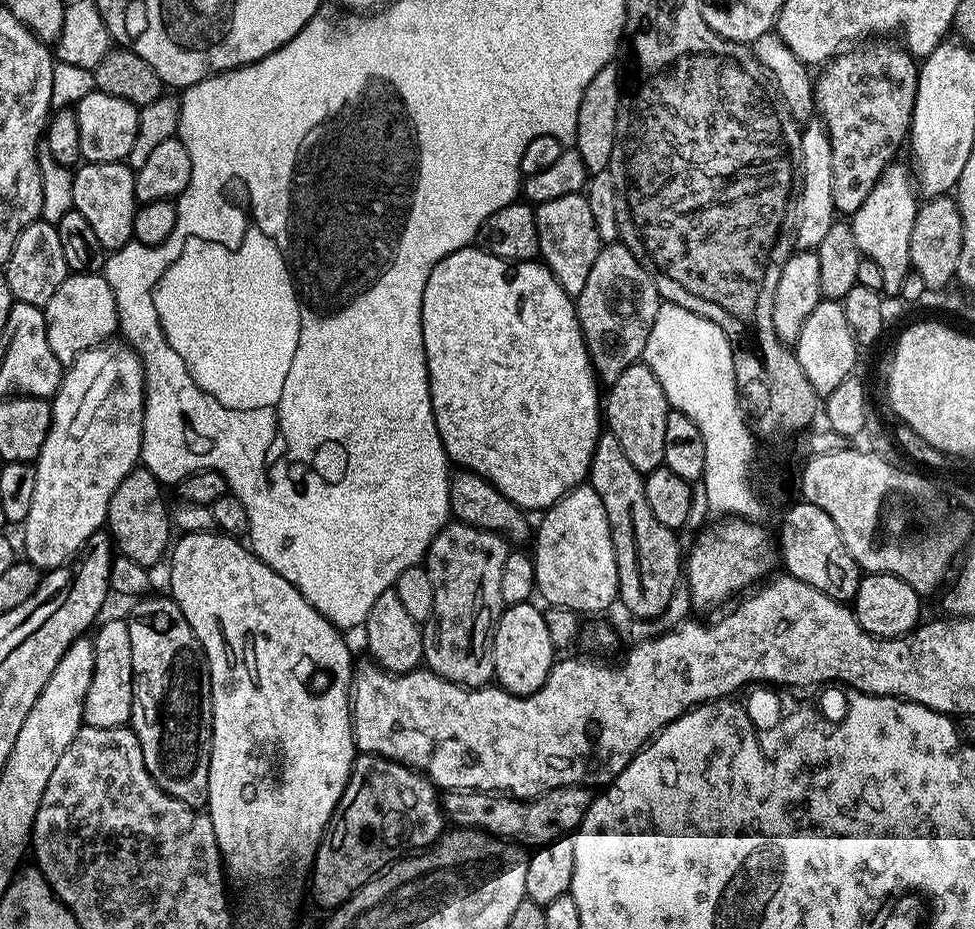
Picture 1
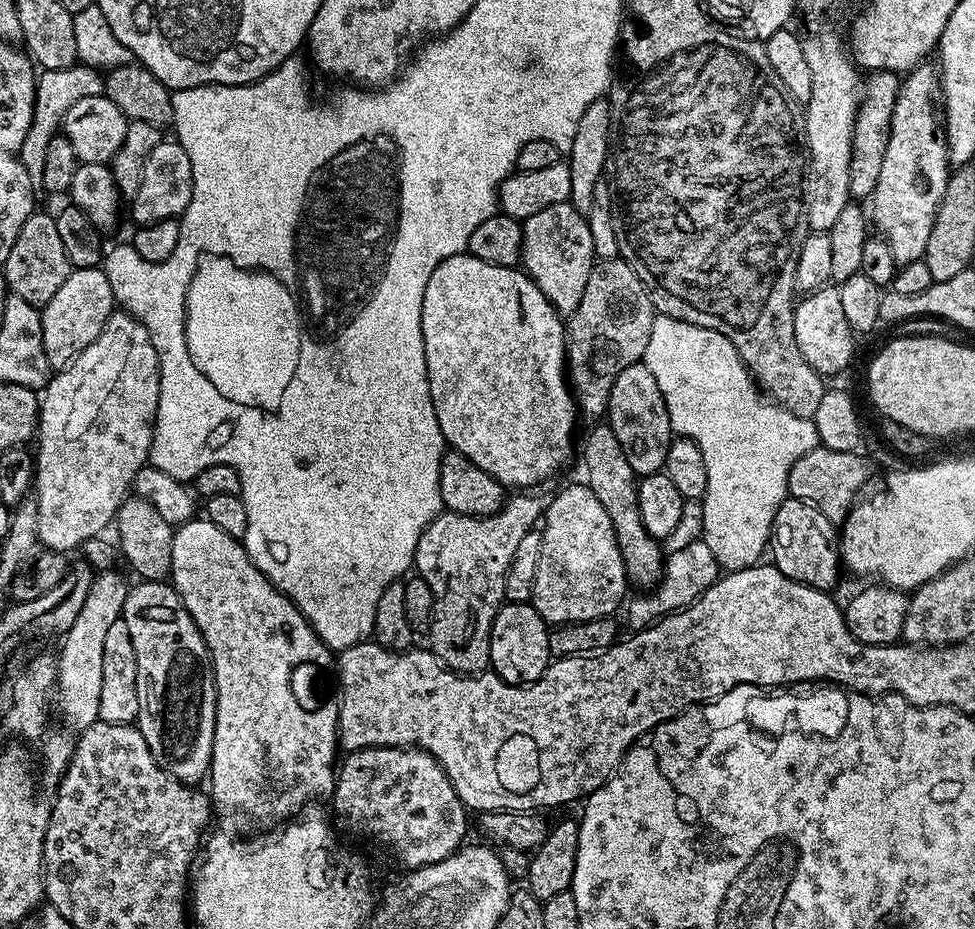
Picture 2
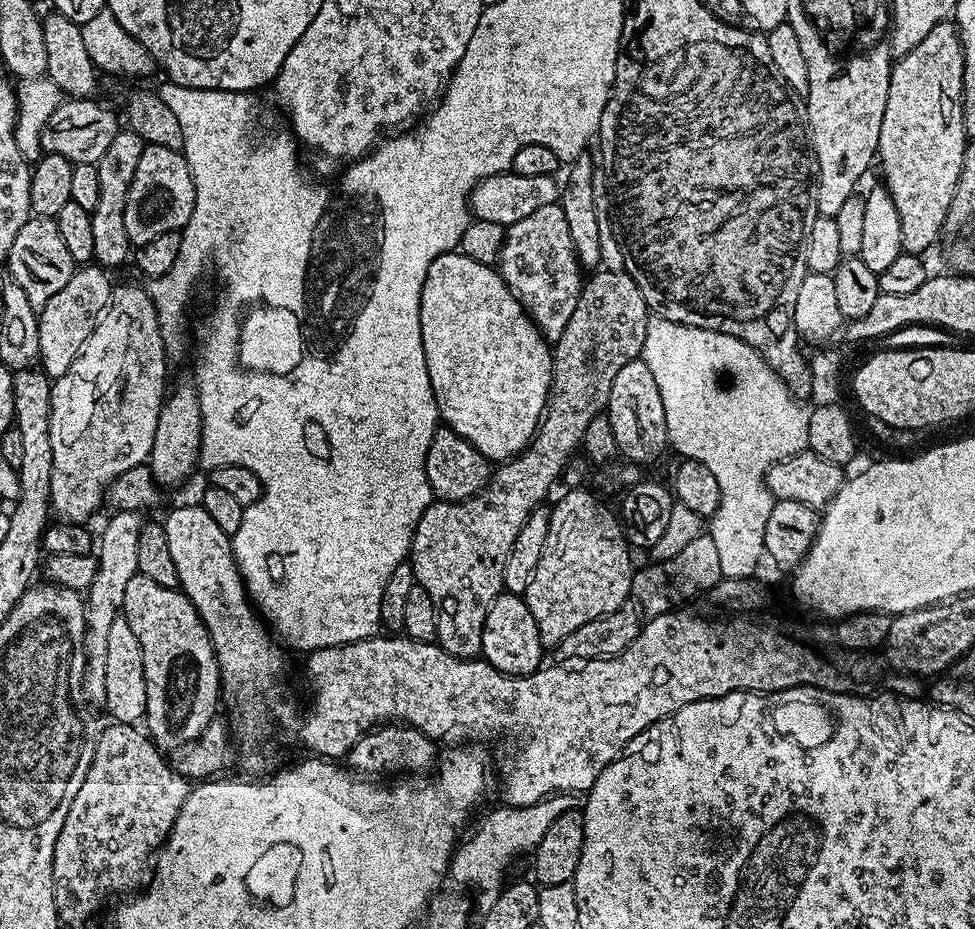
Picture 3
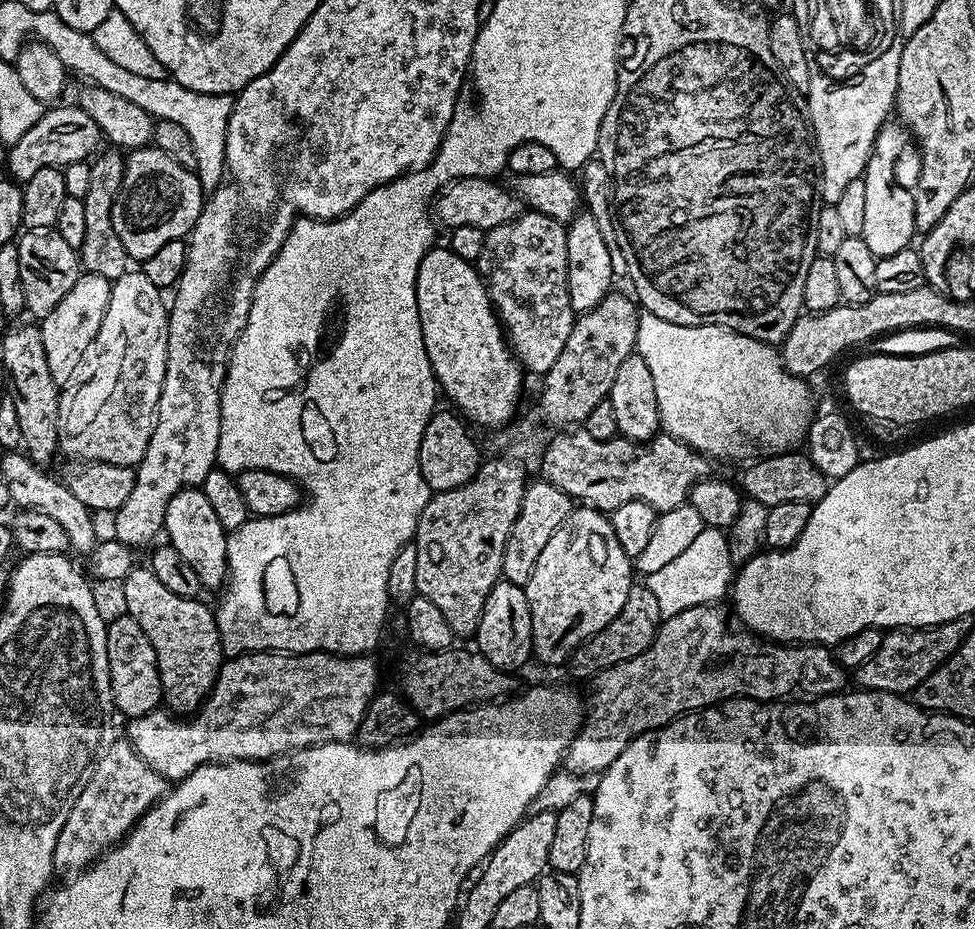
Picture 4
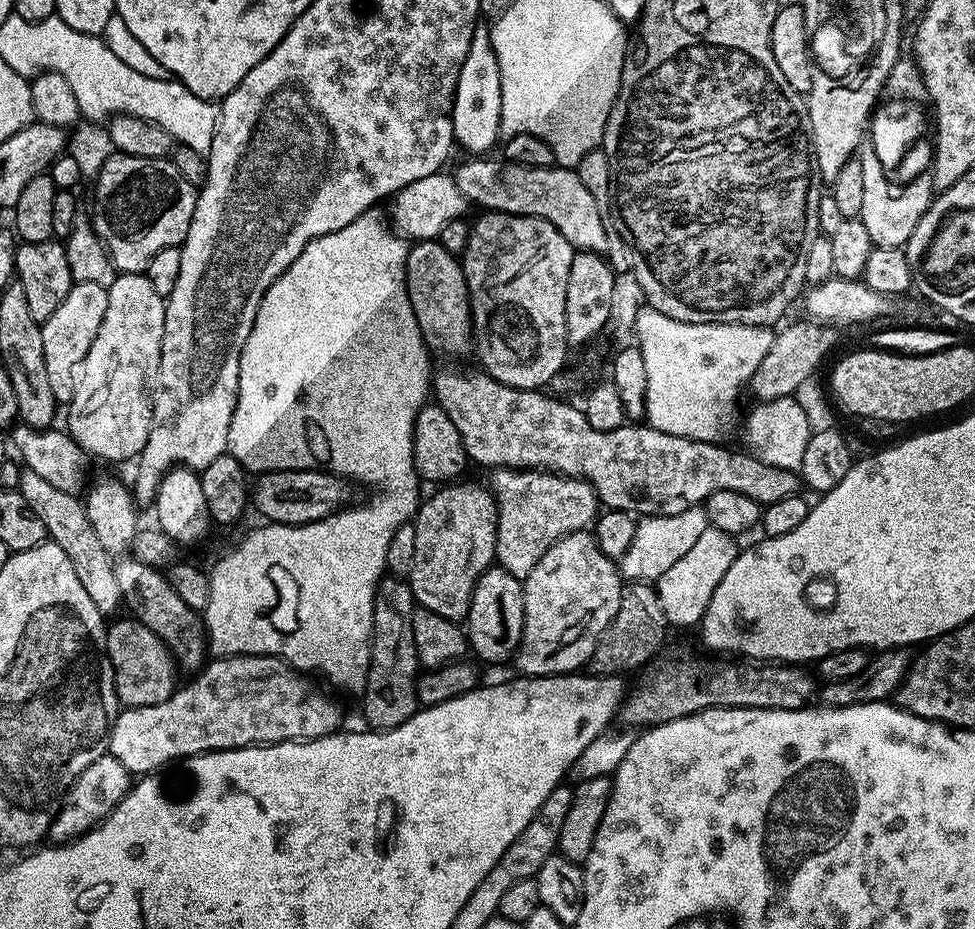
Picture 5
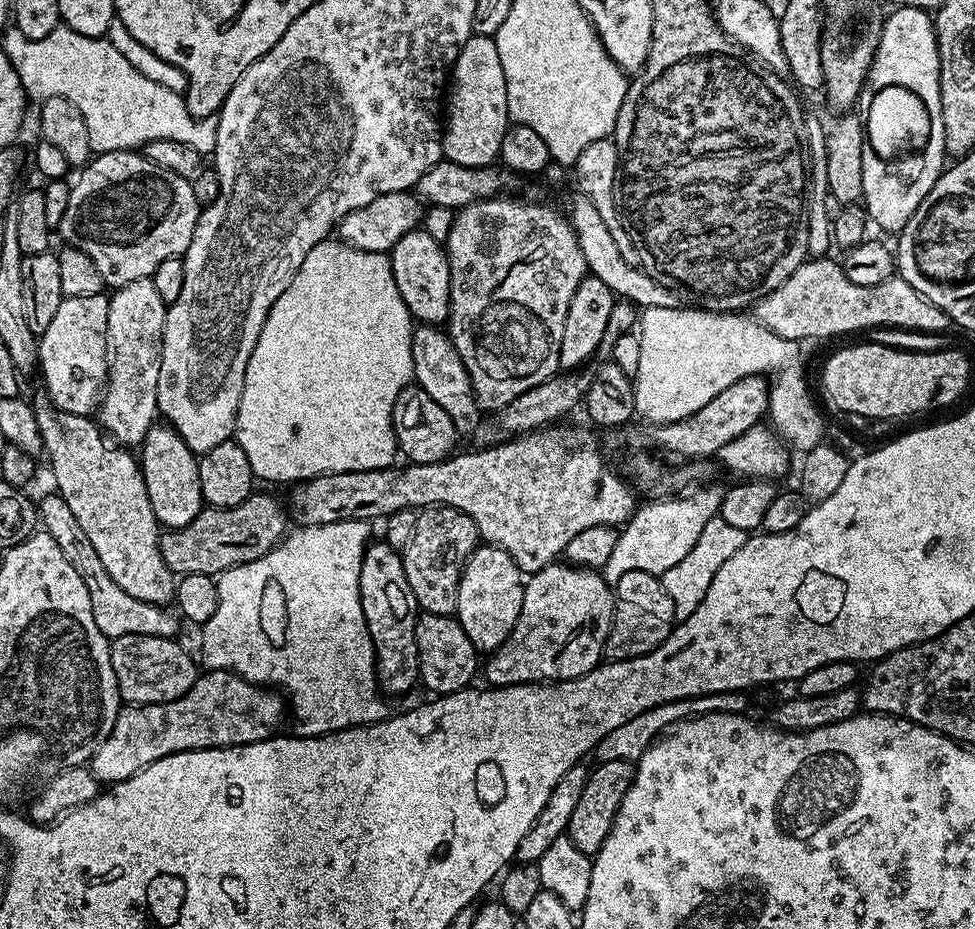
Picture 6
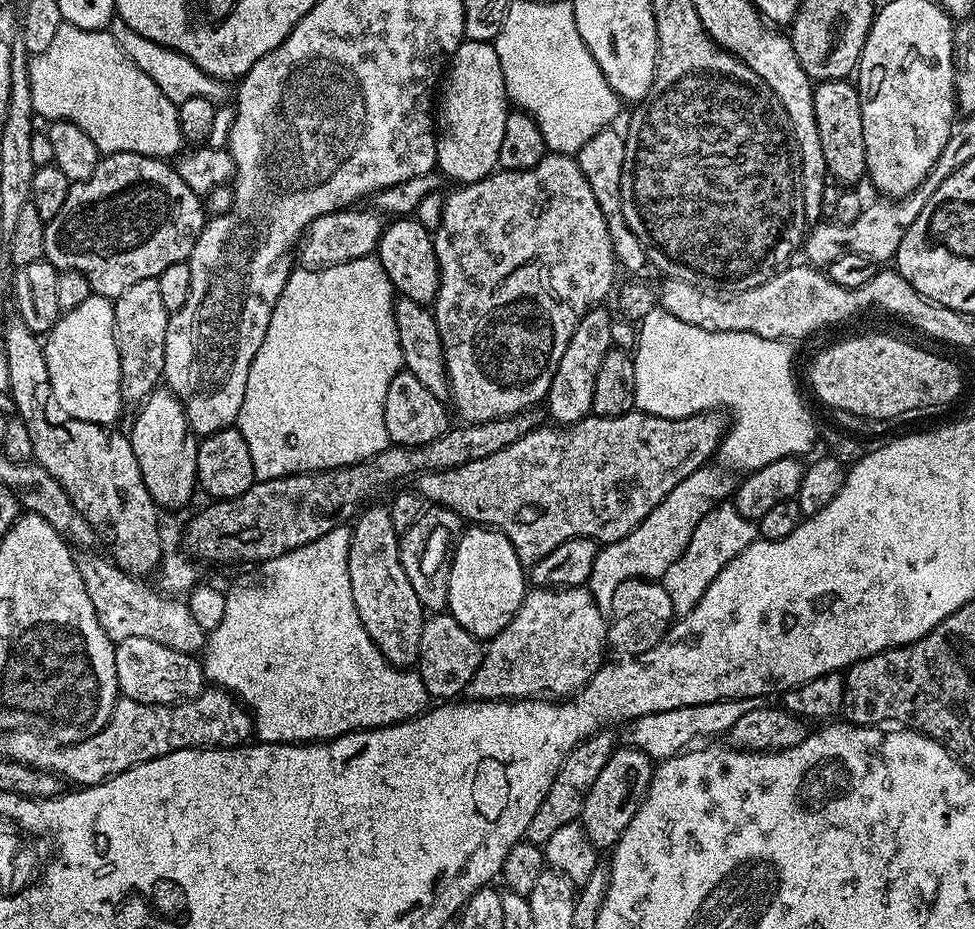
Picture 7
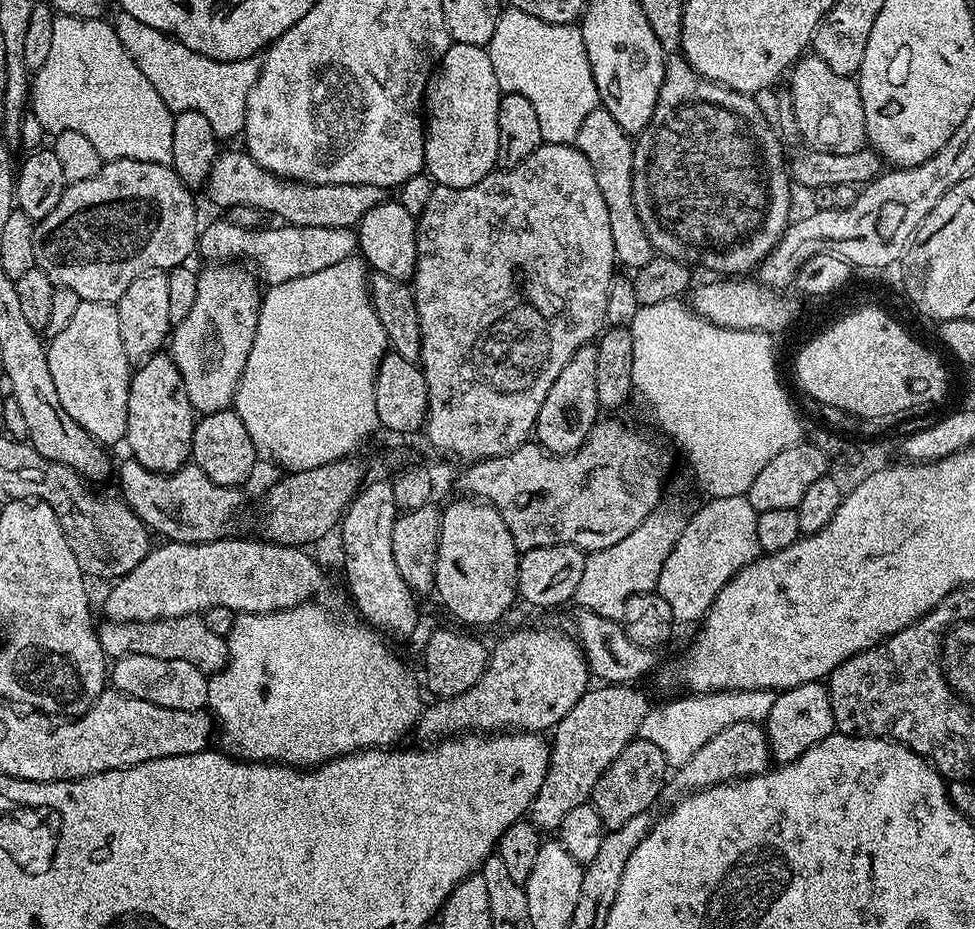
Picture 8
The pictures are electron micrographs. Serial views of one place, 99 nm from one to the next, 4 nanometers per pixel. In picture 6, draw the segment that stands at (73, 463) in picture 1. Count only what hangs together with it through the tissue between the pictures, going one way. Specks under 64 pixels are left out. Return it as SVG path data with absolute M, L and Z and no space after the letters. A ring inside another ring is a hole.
M151 279L130 282L115 289L108 302L108 382L98 405L98 423L121 446L143 445L146 434L157 423L158 374L162 370L164 341L164 299L154 290Z

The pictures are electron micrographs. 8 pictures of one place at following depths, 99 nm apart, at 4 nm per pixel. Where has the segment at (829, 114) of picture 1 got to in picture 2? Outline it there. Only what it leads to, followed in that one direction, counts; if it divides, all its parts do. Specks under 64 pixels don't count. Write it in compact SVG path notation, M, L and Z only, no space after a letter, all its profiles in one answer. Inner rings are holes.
M873 71L871 73L872 76L863 81L862 84L862 95L860 98L860 106L856 110L856 121L854 122L854 130L852 131L852 153L850 154L850 184L849 184L849 190L848 195L852 198L860 198L856 196L864 196L864 198L871 197L872 191L874 190L874 186L878 186L878 173L882 170L882 158L886 158L886 142L888 141L888 135L890 134L890 118L894 114L894 102L898 98L898 90L900 89L900 82L901 77L897 75L895 72L878 72Z

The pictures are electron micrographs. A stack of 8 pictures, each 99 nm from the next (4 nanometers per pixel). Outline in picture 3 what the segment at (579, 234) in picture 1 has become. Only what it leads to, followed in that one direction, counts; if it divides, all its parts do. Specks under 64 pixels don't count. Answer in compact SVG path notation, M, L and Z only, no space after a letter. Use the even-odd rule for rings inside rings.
M559 203L542 206L542 210L526 214L522 222L507 225L498 271L544 339L555 342L562 338L562 330L566 330L566 322L570 322L570 314L574 314L574 306L578 306L582 269L576 260L574 242L570 242L566 214Z

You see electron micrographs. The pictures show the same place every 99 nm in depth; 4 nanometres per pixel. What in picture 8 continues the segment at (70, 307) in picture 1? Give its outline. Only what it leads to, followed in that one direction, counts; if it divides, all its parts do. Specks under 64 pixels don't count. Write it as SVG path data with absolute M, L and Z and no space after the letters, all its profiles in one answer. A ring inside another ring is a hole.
M81 300L74 318L66 322L66 330L51 337L46 351L50 378L54 378L62 410L81 424L97 444L121 443L128 435L128 385L132 383L132 372L122 346L115 304Z

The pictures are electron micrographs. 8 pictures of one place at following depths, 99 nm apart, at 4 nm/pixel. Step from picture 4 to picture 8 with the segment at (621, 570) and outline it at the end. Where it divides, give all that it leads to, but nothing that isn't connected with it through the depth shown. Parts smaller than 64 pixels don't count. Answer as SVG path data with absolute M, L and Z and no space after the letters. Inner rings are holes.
M560 632L510 633L505 640L500 640L497 642L496 649L494 647L491 649L488 658L488 665L484 667L484 672L478 678L478 682L474 682L474 686L470 686L470 690L466 690L457 696L448 697L446 702L438 702L437 704L427 705L427 707L423 709L420 717L420 723L418 725L418 732L421 732L421 734L428 739L425 741L432 742L437 738L446 738L451 734L463 733L465 730L484 730L480 728L492 728L488 730L531 730L536 734L543 733L543 728L548 728L548 730L555 729L556 725L560 723L560 719L565 716L566 713L570 711L580 699L582 699L582 697L584 697L584 693L589 691L590 688L590 681L588 682L588 678L590 679L590 671L587 658L584 655L584 649L581 648L580 644L577 643L577 641L573 639L571 635L569 636L570 637L563 636L563 634Z

